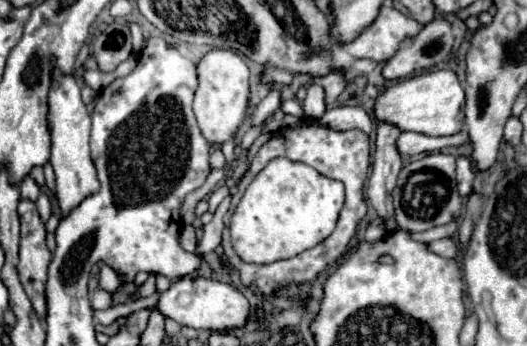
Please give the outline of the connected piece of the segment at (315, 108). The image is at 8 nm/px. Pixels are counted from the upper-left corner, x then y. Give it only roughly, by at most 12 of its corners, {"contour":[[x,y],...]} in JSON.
{"contour":[[309,85],[305,115],[317,119],[325,111],[325,91],[321,85]]}

